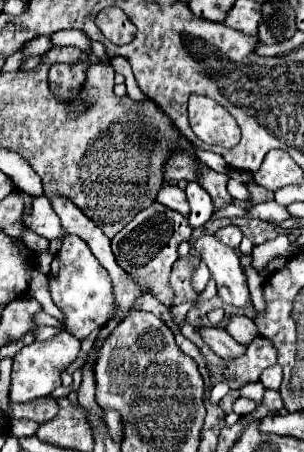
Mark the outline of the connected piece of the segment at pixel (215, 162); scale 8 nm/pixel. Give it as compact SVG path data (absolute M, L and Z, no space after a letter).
M195 148L195 156L201 158L207 166L211 166L211 168L217 170L217 172L227 172L227 170L229 170L229 168L227 168L227 162L223 160L223 156L219 156L219 154L215 154L215 152L205 152L205 150Z

